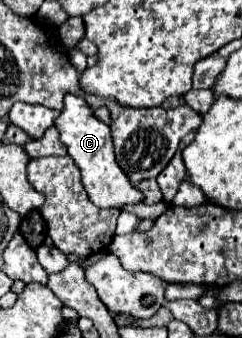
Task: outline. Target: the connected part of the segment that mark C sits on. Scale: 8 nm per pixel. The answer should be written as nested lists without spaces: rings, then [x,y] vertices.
[[[67,93],[61,115],[55,119],[61,141],[67,145],[69,155],[75,159],[75,165],[81,171],[81,183],[89,193],[89,199],[97,207],[123,207],[127,203],[139,203],[143,195],[133,187],[123,169],[115,161],[115,145],[111,139],[109,125],[95,117],[95,111],[85,103],[83,97]]]

